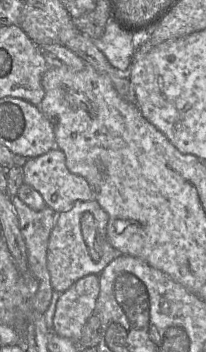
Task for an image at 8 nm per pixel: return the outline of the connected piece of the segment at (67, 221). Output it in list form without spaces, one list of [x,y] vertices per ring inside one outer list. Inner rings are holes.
[[[95,199],[90,201],[78,201],[68,211],[58,214],[55,226],[49,236],[47,248],[47,268],[54,291],[64,292],[76,281],[89,274],[99,275],[112,260],[121,255],[107,239],[108,220],[109,216],[107,212]],[[84,212],[90,212],[97,221],[95,250],[100,254],[99,260],[94,260],[90,256],[82,236],[80,219]]]

